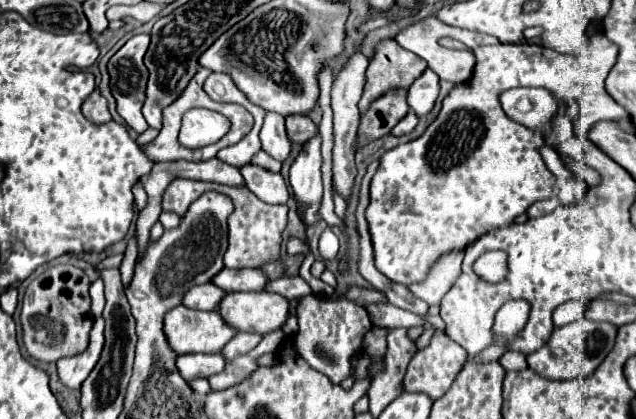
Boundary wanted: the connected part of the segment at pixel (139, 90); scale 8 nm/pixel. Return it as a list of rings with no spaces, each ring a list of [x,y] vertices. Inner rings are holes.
[[[134,35],[130,37],[122,49],[118,49],[112,59],[108,61],[108,73],[110,73],[110,87],[112,87],[112,95],[118,103],[118,113],[122,115],[122,119],[126,121],[126,125],[130,129],[134,129],[136,133],[142,133],[148,129],[148,123],[144,123],[142,117],[142,105],[146,99],[146,81],[148,81],[148,69],[144,67],[144,53],[148,49],[150,43],[150,35]]]

